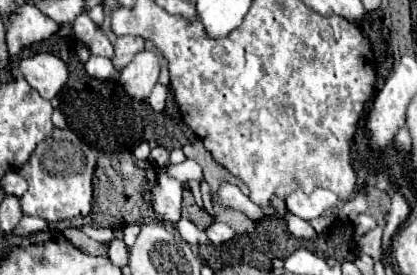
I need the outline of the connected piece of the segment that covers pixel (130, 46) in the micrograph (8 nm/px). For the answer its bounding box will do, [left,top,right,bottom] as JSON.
[113,35,145,71]

